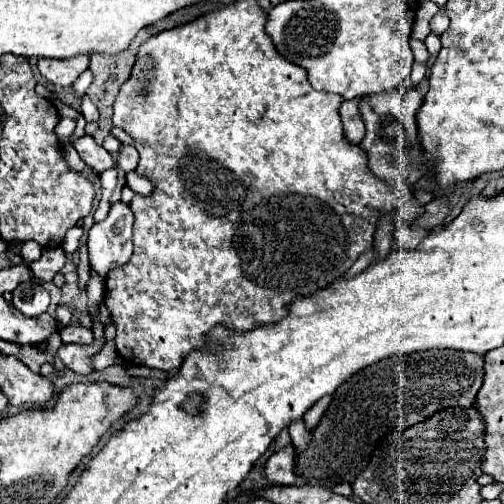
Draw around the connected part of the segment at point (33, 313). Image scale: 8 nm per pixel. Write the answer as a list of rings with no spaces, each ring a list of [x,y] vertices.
[[[37,281],[19,283],[13,291],[13,305],[27,317],[37,317],[49,307],[49,293]]]

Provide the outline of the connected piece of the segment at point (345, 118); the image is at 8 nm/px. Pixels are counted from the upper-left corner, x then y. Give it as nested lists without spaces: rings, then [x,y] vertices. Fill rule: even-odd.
[[[349,99],[349,101],[343,101],[341,109],[339,109],[343,129],[345,129],[349,143],[361,143],[365,137],[365,123],[363,123],[363,117],[359,111],[359,103],[361,103],[361,99]]]

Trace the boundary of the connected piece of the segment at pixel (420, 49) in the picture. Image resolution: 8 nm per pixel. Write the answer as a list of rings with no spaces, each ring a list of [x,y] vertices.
[[[411,39],[411,49],[413,49],[413,55],[415,55],[415,61],[419,61],[419,63],[427,63],[429,53],[427,53],[427,47],[425,47],[423,41],[415,41],[415,39]]]

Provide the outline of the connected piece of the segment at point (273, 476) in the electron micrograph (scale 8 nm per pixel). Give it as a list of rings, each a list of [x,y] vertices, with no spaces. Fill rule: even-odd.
[[[291,445],[273,453],[267,459],[265,477],[271,483],[279,483],[279,485],[295,485],[297,483],[297,477],[293,477],[293,447]]]

